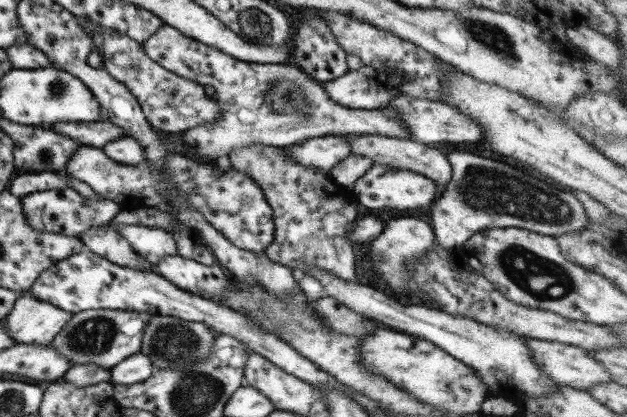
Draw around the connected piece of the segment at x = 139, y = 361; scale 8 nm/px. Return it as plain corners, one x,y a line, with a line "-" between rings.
137,352
124,358
110,369
110,384
136,384
151,376
154,368
145,354

